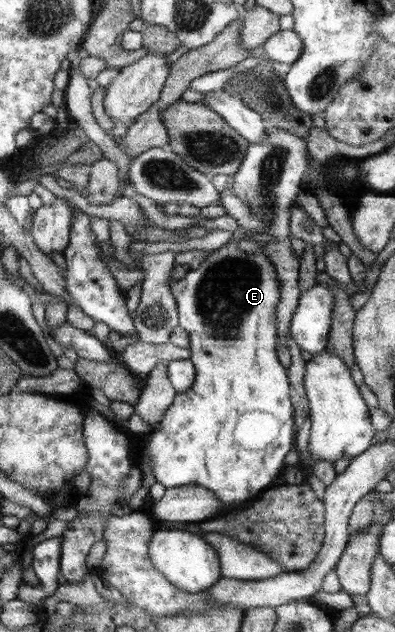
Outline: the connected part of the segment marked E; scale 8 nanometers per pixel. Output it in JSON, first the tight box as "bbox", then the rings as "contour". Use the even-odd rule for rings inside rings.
{"bbox":[147,237,294,512],"contour":[[[244,237],[240,240],[232,238],[226,245],[216,251],[207,253],[202,268],[190,271],[180,281],[169,279],[169,286],[172,295],[177,301],[179,326],[183,327],[190,336],[189,350],[191,351],[190,361],[195,367],[195,380],[188,391],[178,393],[171,407],[166,409],[164,418],[157,429],[149,433],[147,443],[147,464],[153,471],[158,483],[166,488],[182,487],[187,485],[199,485],[211,489],[217,498],[224,504],[226,512],[241,508],[256,499],[264,490],[274,487],[278,483],[278,477],[284,468],[284,457],[290,454],[292,449],[292,435],[294,435],[294,419],[292,419],[292,401],[290,401],[290,384],[284,365],[276,355],[276,345],[279,342],[279,319],[277,318],[277,306],[281,301],[281,281],[276,279],[276,271],[267,255],[259,248],[259,242]]]}

